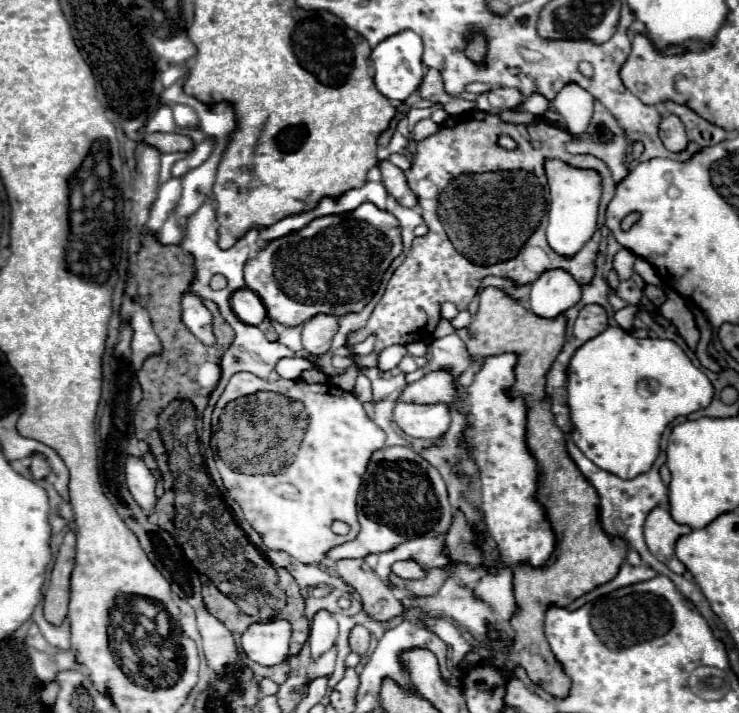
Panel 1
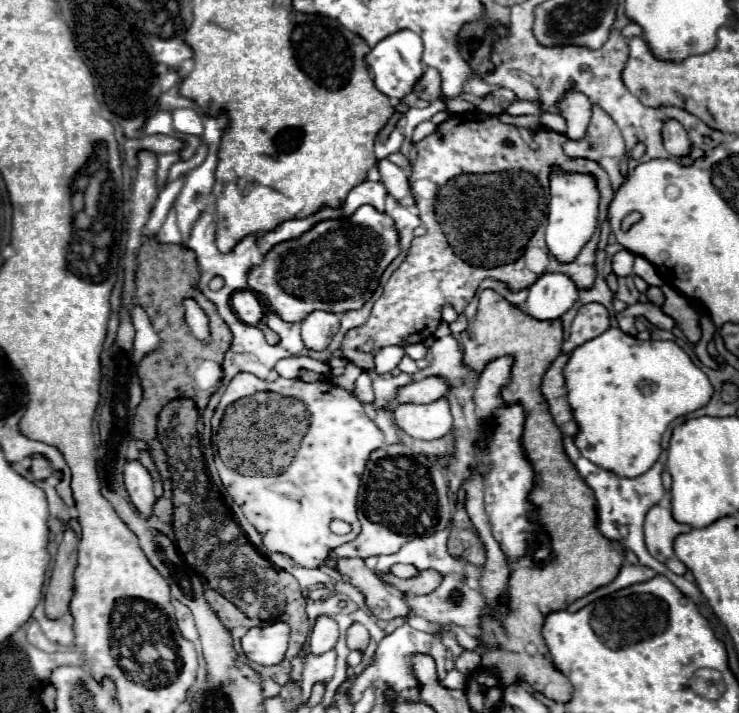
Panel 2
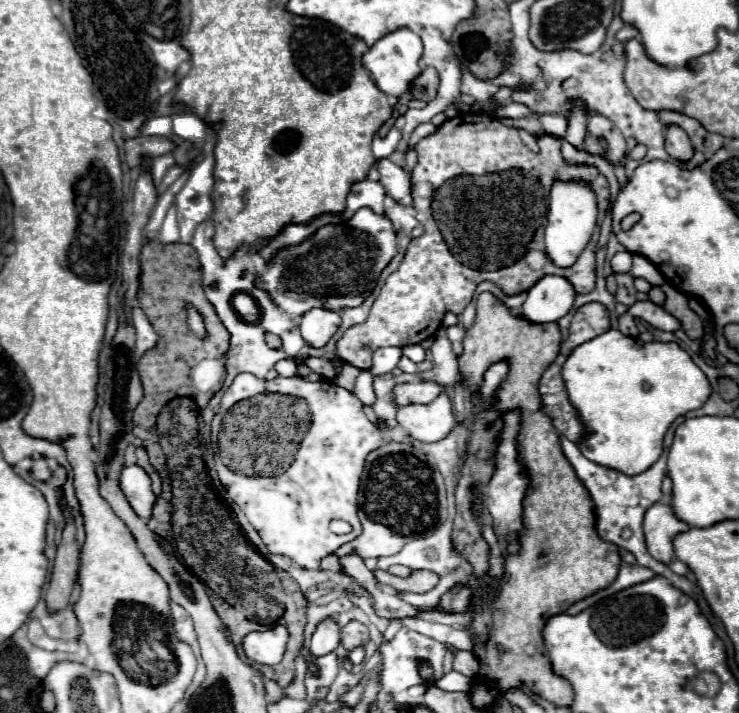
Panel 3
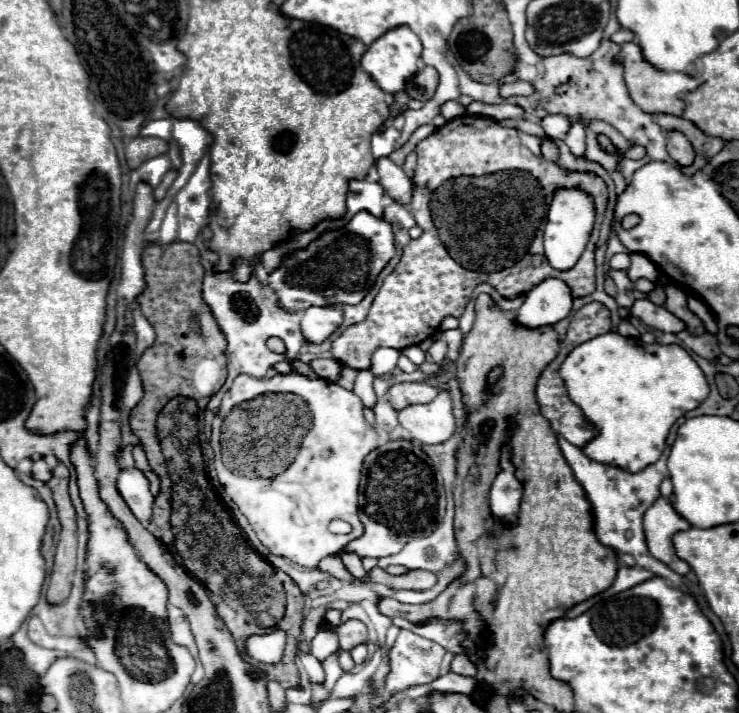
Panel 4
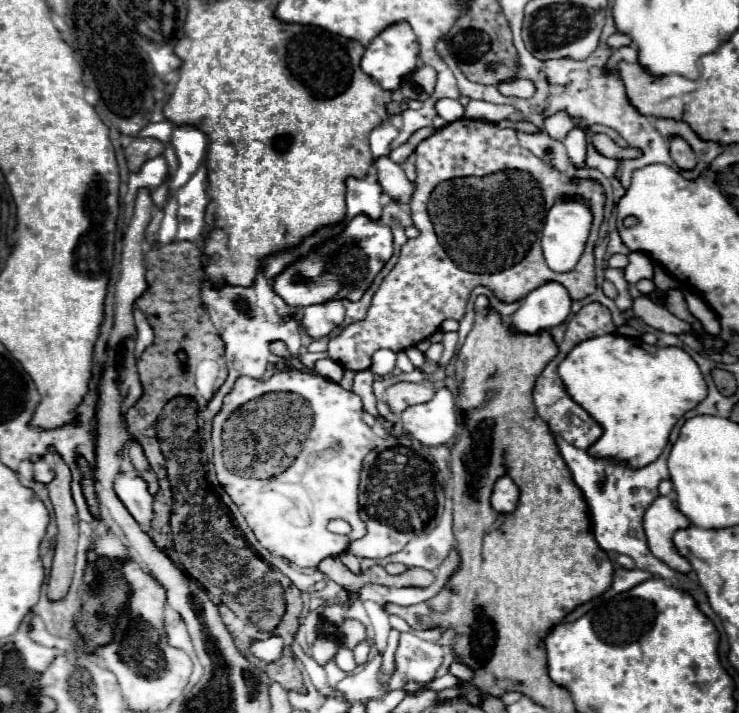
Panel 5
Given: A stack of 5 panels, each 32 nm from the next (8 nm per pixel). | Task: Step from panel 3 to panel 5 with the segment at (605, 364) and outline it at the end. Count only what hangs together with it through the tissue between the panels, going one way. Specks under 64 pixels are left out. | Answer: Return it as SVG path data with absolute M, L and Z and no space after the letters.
M620 334L596 336L576 344L558 366L558 376L562 378L568 394L604 428L602 438L592 444L588 452L598 458L616 458L634 468L642 468L654 462L660 456L662 448L668 444L668 436L674 424L688 410L698 406L708 394L700 368L682 348L648 346Z

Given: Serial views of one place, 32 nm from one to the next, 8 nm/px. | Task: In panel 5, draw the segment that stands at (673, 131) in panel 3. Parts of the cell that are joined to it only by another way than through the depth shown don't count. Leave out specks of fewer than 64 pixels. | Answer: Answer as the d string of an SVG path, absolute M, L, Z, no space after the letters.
M670 138L670 154L680 170L694 170L696 168L696 156L682 138Z

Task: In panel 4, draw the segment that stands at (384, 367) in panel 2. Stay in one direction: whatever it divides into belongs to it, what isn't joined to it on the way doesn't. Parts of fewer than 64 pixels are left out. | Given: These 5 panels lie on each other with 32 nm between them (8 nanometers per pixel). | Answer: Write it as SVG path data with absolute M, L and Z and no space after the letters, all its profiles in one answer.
M378 348L378 350L372 354L372 366L370 366L372 374L374 374L374 376L390 374L390 372L396 368L398 356L400 356L400 352L394 350L394 348Z

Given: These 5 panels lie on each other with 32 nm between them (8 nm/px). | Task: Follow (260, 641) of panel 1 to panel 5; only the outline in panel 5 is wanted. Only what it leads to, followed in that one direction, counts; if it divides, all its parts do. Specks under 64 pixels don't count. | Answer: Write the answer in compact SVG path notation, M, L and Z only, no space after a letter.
M272 636L268 640L252 644L254 656L258 656L258 658L262 658L266 662L274 662L282 654L282 648L284 648L284 642L282 642L280 636Z

